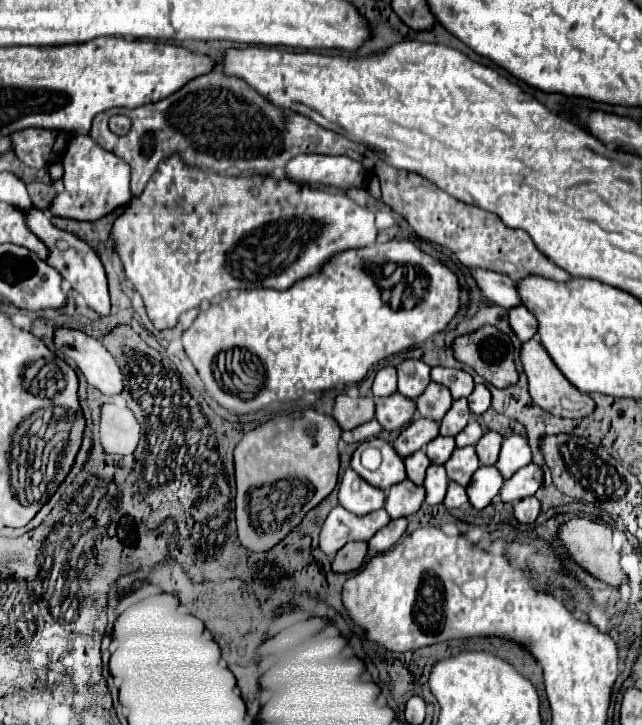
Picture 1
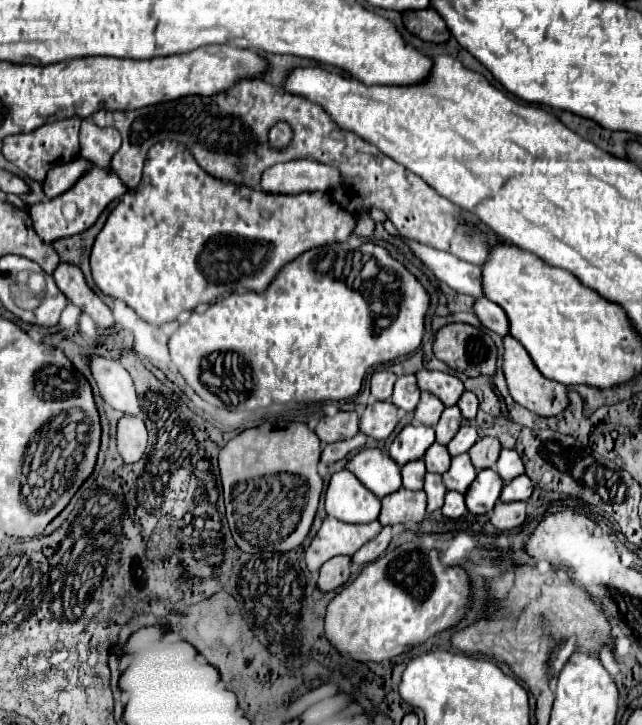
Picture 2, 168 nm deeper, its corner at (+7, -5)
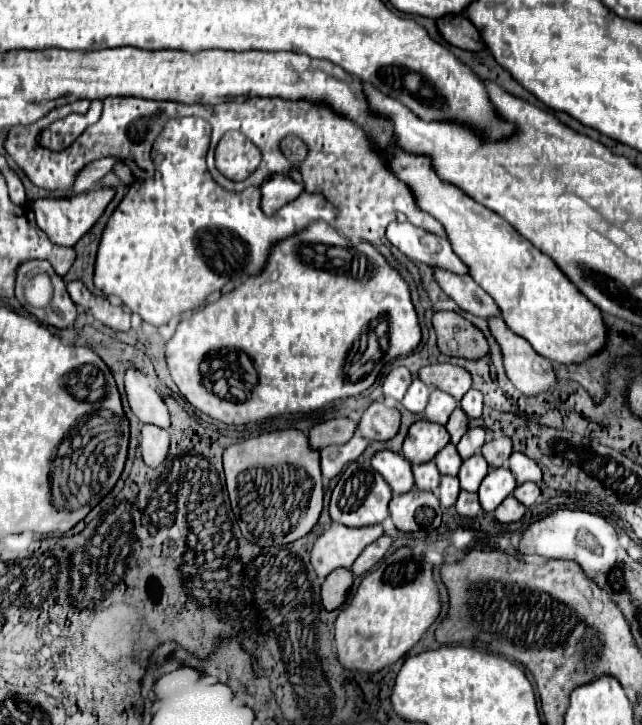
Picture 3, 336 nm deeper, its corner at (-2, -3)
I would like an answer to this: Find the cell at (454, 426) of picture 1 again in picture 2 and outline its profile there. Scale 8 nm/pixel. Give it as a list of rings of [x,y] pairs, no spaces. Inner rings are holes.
[[[458,406],[446,408],[446,410],[442,412],[438,424],[436,424],[436,442],[438,442],[438,444],[448,444],[448,442],[456,436],[460,424],[462,424],[460,408],[458,408]]]

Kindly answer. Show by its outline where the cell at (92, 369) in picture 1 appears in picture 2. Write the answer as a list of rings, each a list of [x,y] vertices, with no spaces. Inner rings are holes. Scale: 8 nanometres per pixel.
[[[92,356],[90,370],[98,382],[102,398],[112,408],[116,408],[124,414],[130,414],[130,416],[142,414],[132,376],[122,368],[122,364],[118,360],[106,360],[100,356]]]

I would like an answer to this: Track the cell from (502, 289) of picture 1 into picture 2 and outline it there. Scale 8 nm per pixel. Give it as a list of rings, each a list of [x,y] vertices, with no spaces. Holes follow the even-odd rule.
[[[388,220],[384,222],[384,228],[388,234],[392,234],[394,238],[402,240],[410,250],[412,254],[444,284],[448,284],[450,288],[454,288],[456,292],[462,292],[462,294],[468,294],[472,298],[480,298],[484,296],[482,294],[482,272],[478,266],[470,264],[470,262],[464,262],[444,250],[436,250],[428,244],[422,244],[418,240],[412,240],[412,238],[406,238],[402,236],[396,226]]]

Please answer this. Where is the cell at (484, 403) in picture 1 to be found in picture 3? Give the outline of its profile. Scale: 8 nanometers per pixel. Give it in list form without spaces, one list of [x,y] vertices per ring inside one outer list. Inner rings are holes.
[[[469,390],[461,400],[461,408],[469,418],[479,418],[483,410],[483,394],[479,390]]]

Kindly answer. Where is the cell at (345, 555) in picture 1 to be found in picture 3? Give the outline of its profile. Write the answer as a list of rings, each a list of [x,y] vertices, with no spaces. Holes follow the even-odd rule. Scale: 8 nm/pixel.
[[[337,568],[333,570],[323,586],[321,586],[321,602],[327,610],[335,610],[337,606],[341,606],[345,602],[347,590],[353,584],[353,574],[349,568]]]

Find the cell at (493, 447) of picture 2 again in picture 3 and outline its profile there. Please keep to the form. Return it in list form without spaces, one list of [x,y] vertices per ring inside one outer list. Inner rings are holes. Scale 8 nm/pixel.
[[[507,436],[493,438],[493,440],[485,442],[483,448],[481,448],[481,454],[483,454],[483,458],[487,460],[487,464],[491,468],[503,466],[509,460],[511,452],[513,452],[513,446],[511,446],[511,440]]]

